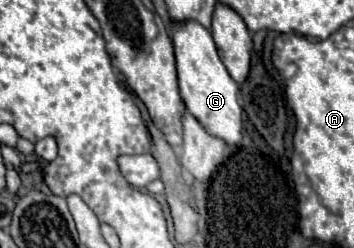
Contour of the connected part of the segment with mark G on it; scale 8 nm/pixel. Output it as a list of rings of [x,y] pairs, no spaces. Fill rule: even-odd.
[[[183,22],[171,24],[171,38],[175,46],[179,90],[187,112],[193,114],[211,136],[225,140],[229,146],[239,144],[243,138],[243,108],[239,104],[239,86],[223,66],[211,32],[197,22]]]

